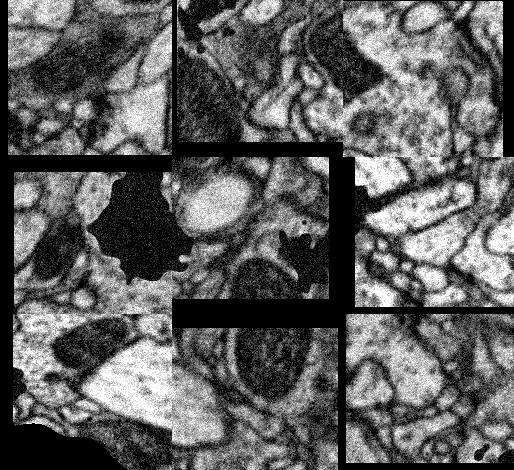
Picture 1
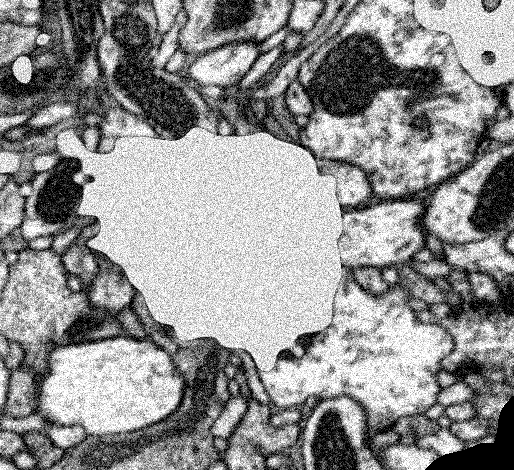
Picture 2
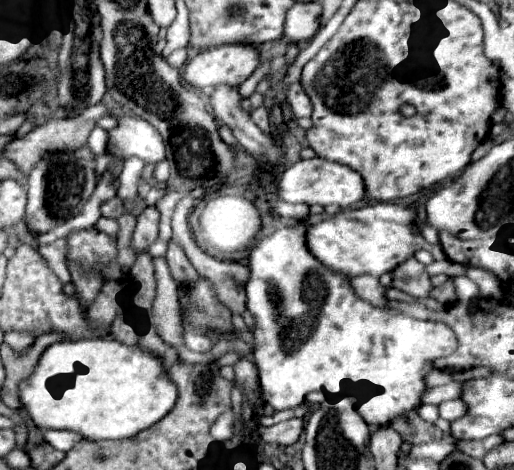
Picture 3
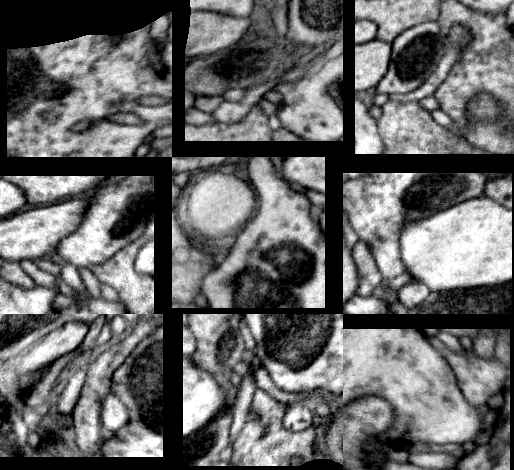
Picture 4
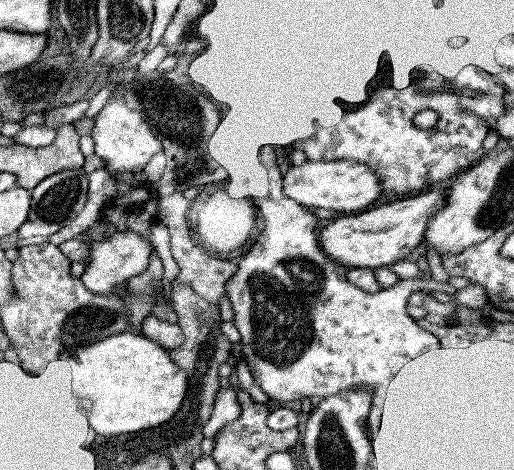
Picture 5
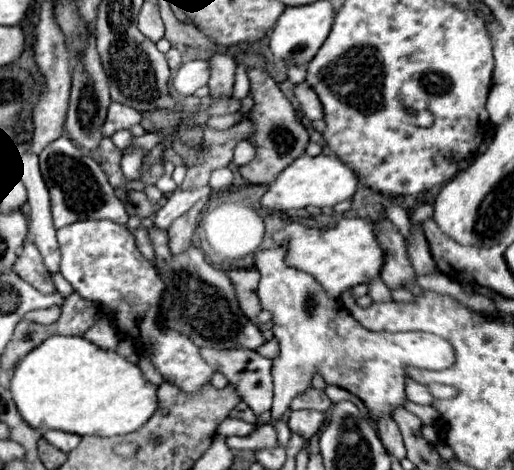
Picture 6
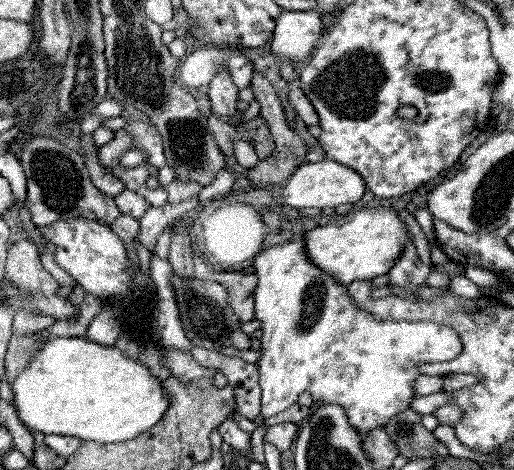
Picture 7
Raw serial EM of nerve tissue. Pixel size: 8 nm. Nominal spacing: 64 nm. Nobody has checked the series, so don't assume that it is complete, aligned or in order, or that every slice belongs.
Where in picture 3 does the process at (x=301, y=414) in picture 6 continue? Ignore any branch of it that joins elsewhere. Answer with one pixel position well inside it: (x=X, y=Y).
(x=287, y=434)

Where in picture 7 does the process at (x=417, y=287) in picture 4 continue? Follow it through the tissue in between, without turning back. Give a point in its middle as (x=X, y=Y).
(x=64, y=446)

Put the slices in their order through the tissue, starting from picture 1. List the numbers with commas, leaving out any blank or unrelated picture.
1, 4, 5, 2, 3, 7, 6

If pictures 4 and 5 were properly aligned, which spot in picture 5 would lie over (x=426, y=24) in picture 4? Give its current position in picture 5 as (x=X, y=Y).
(x=68, y=175)

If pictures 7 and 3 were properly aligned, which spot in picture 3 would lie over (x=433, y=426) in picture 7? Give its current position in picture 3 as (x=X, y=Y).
(x=430, y=418)

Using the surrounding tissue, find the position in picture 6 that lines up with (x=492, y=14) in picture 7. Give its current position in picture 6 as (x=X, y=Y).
(x=487, y=12)

